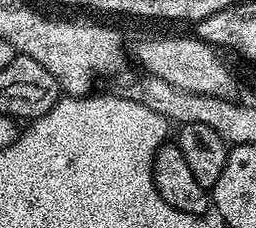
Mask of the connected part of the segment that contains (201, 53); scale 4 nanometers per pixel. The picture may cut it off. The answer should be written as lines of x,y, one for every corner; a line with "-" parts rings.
194,35
188,37
161,37
158,41
141,41
137,45
137,61
146,74
167,79
171,87
195,91
195,95
215,95
215,99
238,100
237,77
225,61
217,58
214,46

